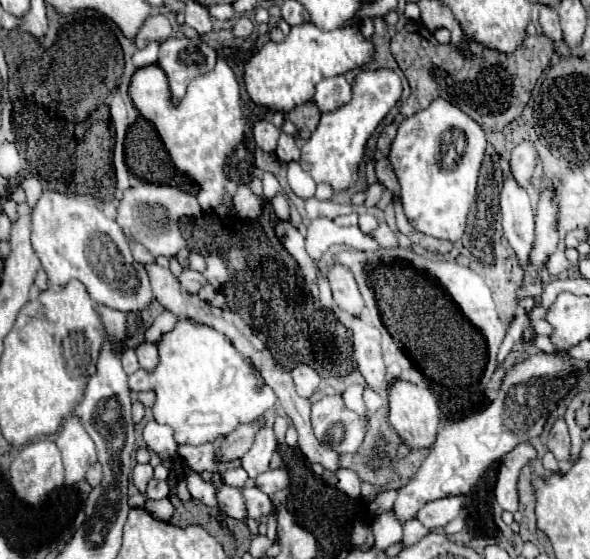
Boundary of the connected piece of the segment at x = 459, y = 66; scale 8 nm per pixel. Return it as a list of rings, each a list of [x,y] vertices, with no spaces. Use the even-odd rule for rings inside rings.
[[[408,21],[404,29],[396,31],[392,37],[392,55],[412,89],[412,95],[400,109],[402,117],[410,117],[420,109],[426,109],[436,97],[444,97],[454,101],[454,105],[470,115],[484,131],[502,131],[526,107],[538,77],[550,63],[554,41],[540,33],[526,35],[514,53],[502,53],[468,37],[466,49],[468,53],[478,53],[478,57],[468,57],[452,45],[438,43],[422,23]],[[412,53],[416,53],[416,59],[412,59]]]

